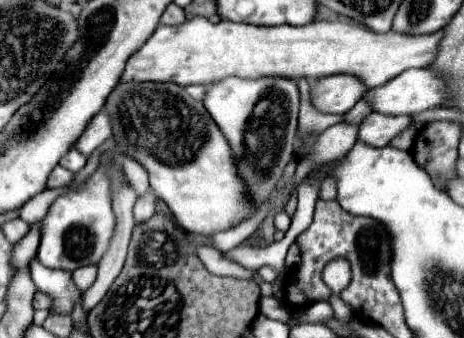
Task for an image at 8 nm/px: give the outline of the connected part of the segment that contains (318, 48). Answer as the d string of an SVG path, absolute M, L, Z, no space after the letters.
M195 16L179 26L165 26L159 24L151 38L131 54L121 74L121 80L135 80L135 82L175 82L179 86L189 84L213 84L227 76L239 78L261 78L261 76L285 76L297 80L299 76L305 78L321 78L331 74L353 74L361 78L369 88L383 86L385 82L393 80L401 72L409 68L427 68L435 62L439 42L443 38L443 30L427 34L427 36L411 36L389 30L385 34L371 32L361 24L347 24L347 22L311 22L305 26L253 26L253 24L235 24L221 20L213 24L205 16Z

